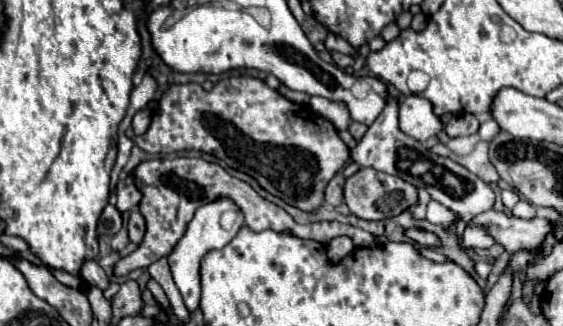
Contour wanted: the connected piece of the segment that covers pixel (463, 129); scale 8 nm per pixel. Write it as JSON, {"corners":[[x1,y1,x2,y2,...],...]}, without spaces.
{"corners":[[462,114,462,116,452,116,452,120,444,126,448,136,470,136,478,132,478,120,472,114]]}

